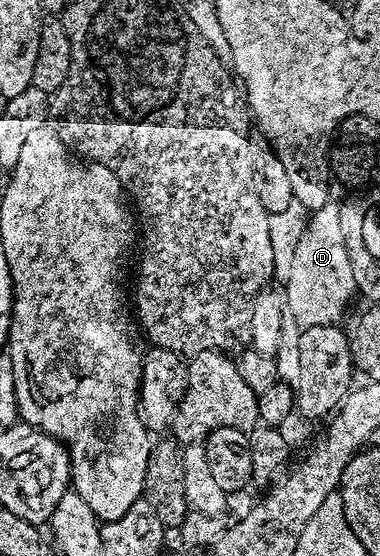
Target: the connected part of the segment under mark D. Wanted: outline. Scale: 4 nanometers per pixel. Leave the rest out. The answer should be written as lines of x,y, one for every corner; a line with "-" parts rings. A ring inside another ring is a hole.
327,203
307,218
304,233
294,246
290,277
286,282
286,306
301,327
331,325
339,322
340,312
357,292
350,259
346,259
346,243
342,243
342,227
338,224
340,209

